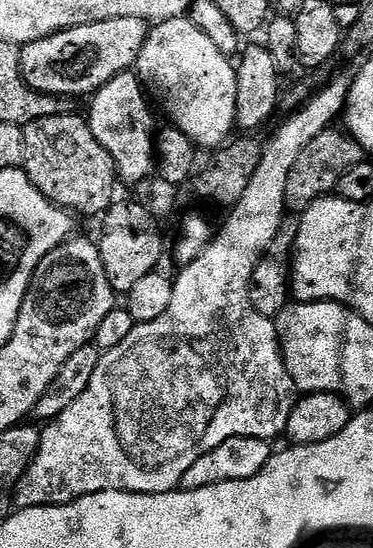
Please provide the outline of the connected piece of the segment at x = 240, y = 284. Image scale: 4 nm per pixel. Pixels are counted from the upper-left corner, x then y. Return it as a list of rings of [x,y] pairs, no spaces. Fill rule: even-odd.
[[[334,79],[327,87],[322,87],[313,92],[310,98],[302,104],[301,108],[285,116],[286,120],[274,131],[274,136],[265,140],[262,148],[262,160],[260,169],[256,169],[256,177],[252,177],[252,185],[248,185],[248,193],[240,197],[240,201],[234,204],[226,224],[217,228],[216,234],[210,240],[206,252],[192,263],[185,264],[182,272],[174,279],[172,289],[172,305],[164,309],[164,313],[156,321],[139,323],[128,333],[128,338],[122,344],[116,345],[116,349],[101,352],[96,373],[92,373],[92,381],[88,381],[88,389],[60,413],[58,419],[49,420],[41,428],[42,440],[36,457],[31,461],[30,467],[19,481],[16,488],[16,503],[19,508],[24,507],[52,507],[59,503],[71,503],[73,499],[88,497],[92,493],[104,493],[105,491],[131,491],[132,493],[144,493],[155,495],[156,493],[168,493],[177,491],[182,486],[184,473],[196,465],[204,453],[212,453],[216,445],[224,445],[224,441],[232,441],[232,437],[256,437],[267,441],[274,441],[277,435],[281,436],[288,425],[288,417],[292,413],[296,402],[295,385],[290,380],[290,374],[286,368],[286,361],[282,357],[282,345],[278,338],[278,329],[275,320],[268,315],[256,313],[256,309],[250,304],[250,282],[256,265],[262,260],[262,256],[270,247],[270,242],[283,230],[282,214],[287,214],[286,190],[288,189],[288,175],[292,173],[292,165],[296,165],[296,157],[304,153],[304,149],[311,141],[316,141],[320,133],[331,130],[334,118],[341,116],[346,110],[346,100],[350,97],[351,80]]]

